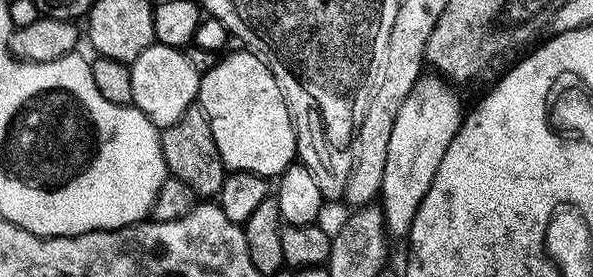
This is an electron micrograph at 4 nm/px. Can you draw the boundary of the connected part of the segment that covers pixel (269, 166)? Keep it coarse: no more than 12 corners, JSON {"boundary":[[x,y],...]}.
{"boundary":[[251,51],[201,74],[198,103],[229,172],[297,158],[282,89]]}

